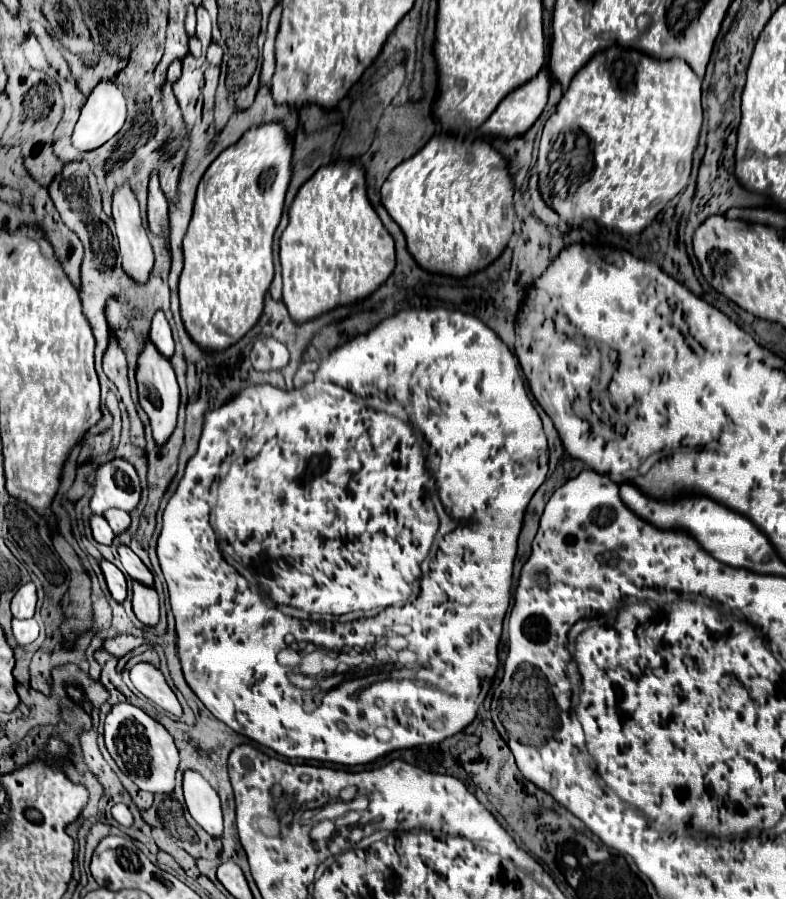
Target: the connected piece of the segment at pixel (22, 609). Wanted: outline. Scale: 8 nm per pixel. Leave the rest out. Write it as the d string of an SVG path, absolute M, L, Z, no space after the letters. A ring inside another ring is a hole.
M25 583L13 597L11 601L11 613L17 619L29 619L35 613L35 603L37 603L37 591L33 583Z

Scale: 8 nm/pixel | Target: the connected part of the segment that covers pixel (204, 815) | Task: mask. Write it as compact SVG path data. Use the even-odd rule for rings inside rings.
M185 771L183 775L183 793L189 815L211 835L223 835L223 817L217 791L197 773Z

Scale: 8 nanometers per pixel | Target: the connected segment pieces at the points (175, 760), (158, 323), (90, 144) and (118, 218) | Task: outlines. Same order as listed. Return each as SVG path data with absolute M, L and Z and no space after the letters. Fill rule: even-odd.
M117 703L105 717L105 745L117 767L141 789L149 793L171 793L179 767L179 751L169 731L131 703Z
M157 311L157 313L153 315L149 337L151 337L151 341L157 345L157 349L159 349L167 359L171 359L171 355L173 355L173 337L171 337L171 327L169 327L163 311Z
M99 81L81 107L73 131L79 151L93 151L109 141L125 123L125 97L113 81Z
M127 181L113 193L113 221L119 237L119 253L125 273L137 283L147 281L153 267L153 249L141 223L139 203Z

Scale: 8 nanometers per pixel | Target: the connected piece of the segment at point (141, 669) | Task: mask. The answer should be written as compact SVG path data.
M137 663L131 669L131 683L135 685L135 689L139 693L143 693L147 699L151 699L153 703L157 703L161 709L165 709L167 713L181 717L181 703L177 701L175 693L171 691L171 687L167 685L163 673L149 665L149 663Z

